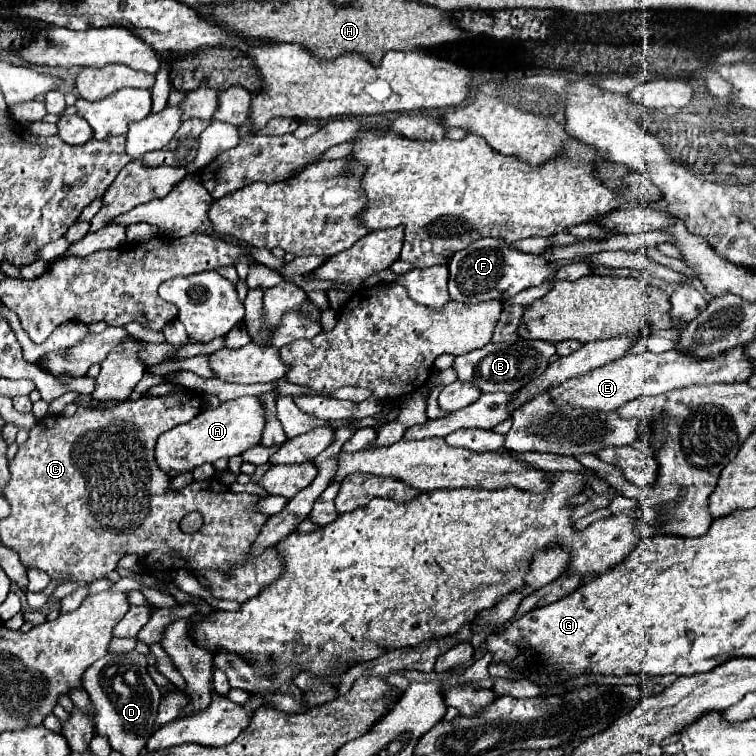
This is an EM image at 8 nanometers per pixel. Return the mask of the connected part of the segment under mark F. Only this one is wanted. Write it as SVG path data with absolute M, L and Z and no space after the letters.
M479 239L469 247L457 251L449 263L449 295L453 301L461 303L479 303L489 299L509 299L523 289L537 287L555 277L557 269L543 257L527 255L503 239Z

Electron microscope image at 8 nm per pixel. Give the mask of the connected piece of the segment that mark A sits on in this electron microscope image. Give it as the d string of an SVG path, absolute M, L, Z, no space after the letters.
M239 397L233 401L225 401L217 409L207 409L189 423L177 425L163 433L155 449L157 463L167 475L175 477L179 473L193 471L203 463L215 463L217 459L241 455L247 449L259 445L265 423L265 407L257 397Z

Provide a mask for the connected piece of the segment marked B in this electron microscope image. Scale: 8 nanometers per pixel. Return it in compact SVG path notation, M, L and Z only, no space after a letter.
M517 339L515 343L489 343L477 351L455 357L453 369L457 371L459 381L471 381L483 393L495 393L495 391L513 393L523 385L527 385L531 379L535 379L535 375L541 375L547 369L549 357L553 353L555 345L549 341Z

